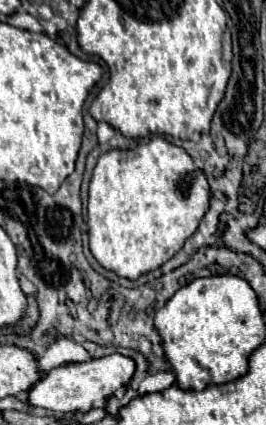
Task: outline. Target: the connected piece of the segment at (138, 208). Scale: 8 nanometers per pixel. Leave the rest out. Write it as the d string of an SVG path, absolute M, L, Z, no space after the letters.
M154 137L128 151L104 153L90 179L88 237L94 259L118 277L136 281L176 255L208 211L210 187L192 157Z

